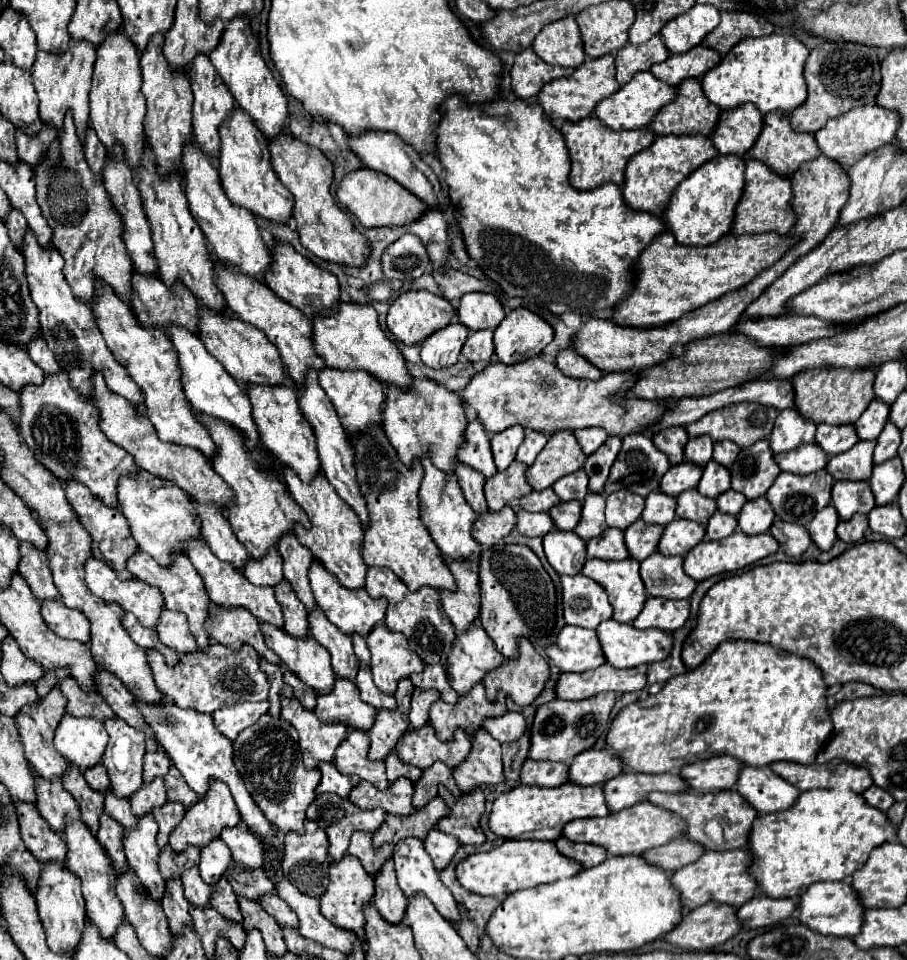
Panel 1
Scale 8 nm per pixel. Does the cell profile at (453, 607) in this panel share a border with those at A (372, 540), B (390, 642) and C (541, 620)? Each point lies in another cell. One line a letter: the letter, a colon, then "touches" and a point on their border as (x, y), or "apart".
A: touches (454, 579)
B: apart
C: touches (480, 592)

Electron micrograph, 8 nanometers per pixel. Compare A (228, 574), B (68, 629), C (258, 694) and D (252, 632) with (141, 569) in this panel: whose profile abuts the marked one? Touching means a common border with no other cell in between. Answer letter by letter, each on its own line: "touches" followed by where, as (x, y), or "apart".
A: touches (199, 576)
B: apart
C: touches (204, 649)
D: touches (205, 623)

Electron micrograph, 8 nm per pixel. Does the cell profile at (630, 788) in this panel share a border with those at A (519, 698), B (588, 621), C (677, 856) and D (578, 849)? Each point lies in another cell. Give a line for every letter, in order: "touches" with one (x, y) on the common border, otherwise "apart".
A: apart
B: apart
C: apart
D: apart

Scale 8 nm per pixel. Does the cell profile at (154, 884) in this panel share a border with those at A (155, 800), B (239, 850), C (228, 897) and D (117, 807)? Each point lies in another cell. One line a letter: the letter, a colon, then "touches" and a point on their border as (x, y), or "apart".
A: touches (144, 814)
B: apart
C: apart
D: touches (132, 828)

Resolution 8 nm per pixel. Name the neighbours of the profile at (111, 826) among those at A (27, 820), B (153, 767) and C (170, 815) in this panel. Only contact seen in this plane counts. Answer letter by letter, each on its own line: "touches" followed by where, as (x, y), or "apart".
A: apart
B: apart
C: apart

